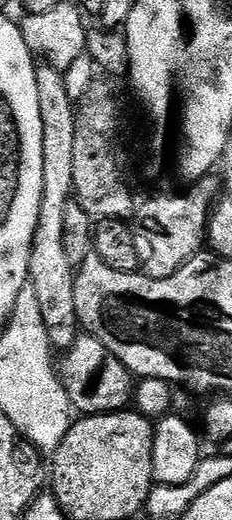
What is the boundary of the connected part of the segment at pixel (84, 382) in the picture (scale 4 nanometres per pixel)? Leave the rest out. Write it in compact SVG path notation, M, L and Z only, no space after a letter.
M86 333L80 334L79 338L62 352L62 355L63 360L60 358L57 363L59 379L62 381L71 406L76 412L82 413L84 416L105 414L124 410L132 402L133 376L131 372L108 347L101 345L101 341L97 337Z

